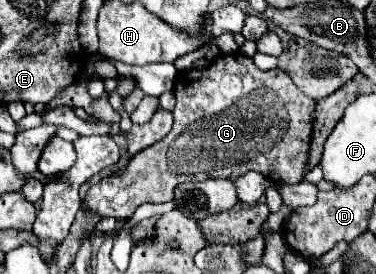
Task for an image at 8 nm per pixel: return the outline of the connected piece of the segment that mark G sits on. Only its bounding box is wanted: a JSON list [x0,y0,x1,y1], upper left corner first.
[85,54,315,220]

